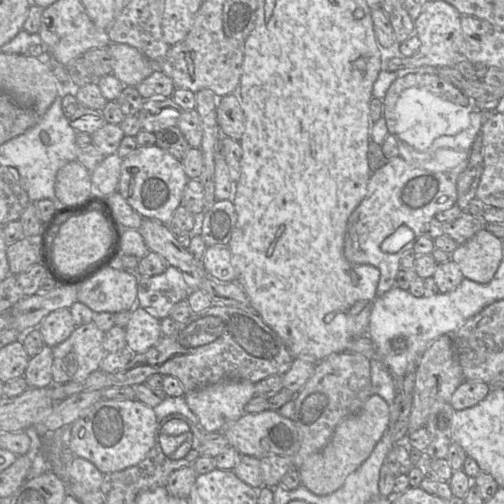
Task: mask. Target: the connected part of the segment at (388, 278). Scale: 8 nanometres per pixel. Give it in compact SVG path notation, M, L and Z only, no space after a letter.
M438 149L436 157L441 156L441 165L448 169L442 171L420 168L419 165L407 163L399 155L387 161L382 167L372 172L363 200L351 213L344 237L344 256L350 263L371 264L380 271L376 290L377 297L382 296L396 285L396 276L400 269L403 254L413 249L417 239L423 235L423 229L437 213L451 208L457 201L457 179L468 165L470 151Z

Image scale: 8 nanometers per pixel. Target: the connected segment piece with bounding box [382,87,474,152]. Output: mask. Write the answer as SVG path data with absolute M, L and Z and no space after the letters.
M411 87L400 94L395 105L397 123L391 120L391 111L384 111L384 107L382 116L386 120L388 133L406 142L415 150L425 152L434 139L440 136L455 135L468 128L471 109L474 108L443 100L423 88Z

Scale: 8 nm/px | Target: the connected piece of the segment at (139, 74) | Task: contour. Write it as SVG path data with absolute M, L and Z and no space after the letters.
M109 43L107 48L113 58L112 74L124 86L138 86L156 69L155 63L127 44Z

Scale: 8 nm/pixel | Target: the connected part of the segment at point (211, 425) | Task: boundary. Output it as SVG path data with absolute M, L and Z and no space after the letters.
M224 380L185 393L188 407L206 432L218 432L227 423L238 420L245 405L255 396L255 383L248 380Z

